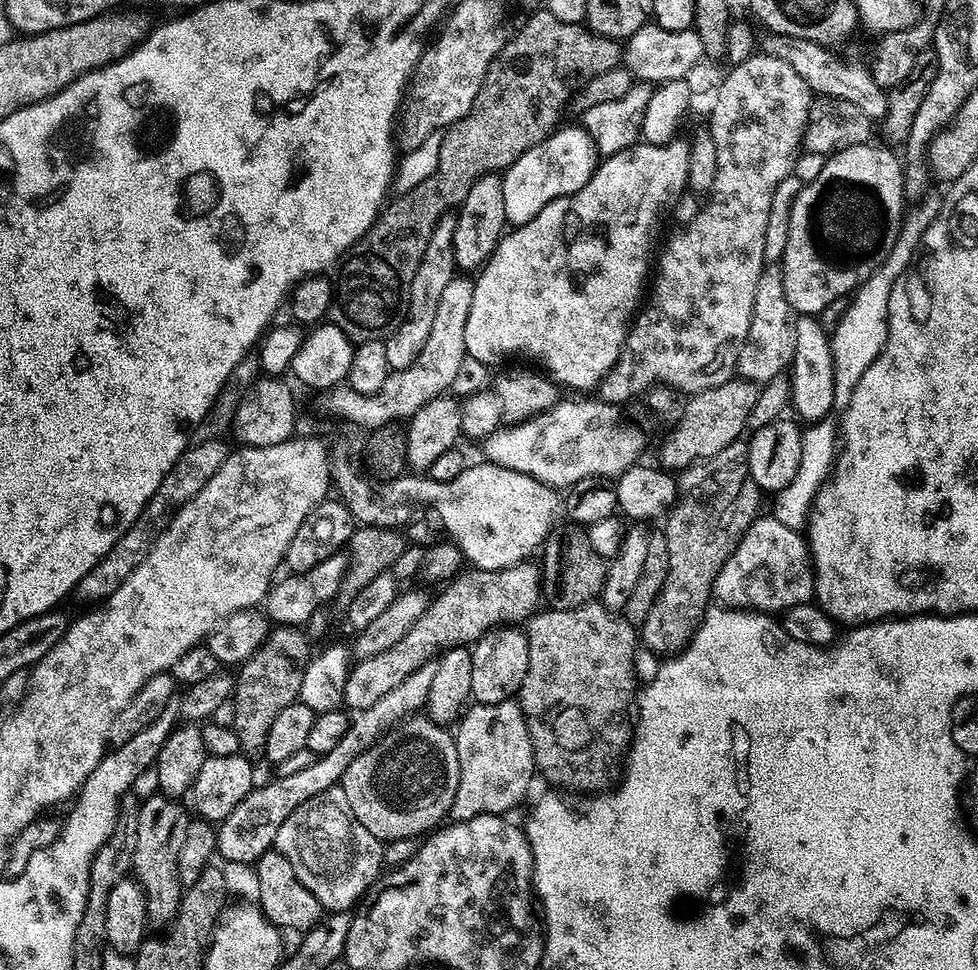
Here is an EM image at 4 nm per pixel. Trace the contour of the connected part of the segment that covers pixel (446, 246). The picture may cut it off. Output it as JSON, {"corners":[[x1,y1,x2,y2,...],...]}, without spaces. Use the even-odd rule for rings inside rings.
{"corners":[[445,214,436,223,434,234,430,238,430,246,426,246,426,254,422,254,422,262,418,266,418,274,414,274,414,282,410,286,408,313,404,321,397,326,384,340,386,346,386,362,389,369,405,368,418,358,422,346,426,346,426,338,430,334,430,326,434,326,434,314,438,314,438,302,442,298,442,290,454,279,453,273,436,272,436,260,454,261,455,215]]}

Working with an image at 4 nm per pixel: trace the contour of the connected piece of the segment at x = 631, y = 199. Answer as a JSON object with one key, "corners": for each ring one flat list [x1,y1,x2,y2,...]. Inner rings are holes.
{"corners":[[673,142,667,146,658,144,635,143,631,148,621,150,613,156,605,156,597,163,596,173,588,177,571,195,559,196,551,200,530,222,513,227,507,234,501,236,488,263,479,269,474,280,474,302,470,302,470,318,466,318,466,353,480,364,496,364,500,356,512,356,521,352,541,364,539,367,557,385,565,384,568,388,592,388,599,385,600,380,618,362,624,340,628,336,630,321,641,303,640,292,636,287,648,268,648,231,656,224,660,211,666,209,686,192,688,185,688,144]]}

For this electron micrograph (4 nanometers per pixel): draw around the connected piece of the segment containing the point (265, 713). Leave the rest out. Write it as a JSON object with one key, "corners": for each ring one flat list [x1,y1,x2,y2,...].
{"corners":[[276,626,271,629,264,645,239,665,234,676,234,722,231,728,238,734,240,752,244,754,263,753,270,726,278,713,286,706,300,699,300,687,304,671,310,661,310,641,296,626]]}

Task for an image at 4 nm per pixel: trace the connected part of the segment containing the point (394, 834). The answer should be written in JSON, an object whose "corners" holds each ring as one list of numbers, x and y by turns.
{"corners":[[409,718,387,732,377,744,366,750,366,754,358,754,358,758,350,762,342,787,346,802,350,802,350,810,354,810,354,818,358,818,358,822,362,822,362,826,366,826,374,838,382,842,412,840,431,833,441,823,439,820,451,813,459,773,458,750,453,733,433,720]]}

